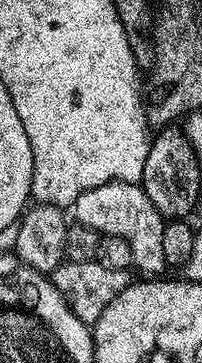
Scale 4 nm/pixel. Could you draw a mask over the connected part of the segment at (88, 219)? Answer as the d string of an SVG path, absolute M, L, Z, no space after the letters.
M111 181L93 189L82 191L74 206L75 220L82 225L94 227L97 235L118 235L130 243L130 255L133 266L144 275L160 275L169 268L166 263L166 251L162 251L162 231L166 221L160 212L150 203L139 184L131 181Z

